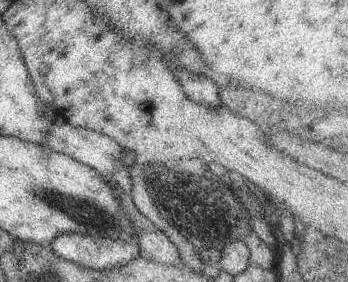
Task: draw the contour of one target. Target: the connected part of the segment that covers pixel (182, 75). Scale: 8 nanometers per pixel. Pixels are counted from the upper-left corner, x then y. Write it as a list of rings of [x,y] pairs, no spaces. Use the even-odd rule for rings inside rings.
[[[175,68],[172,71],[173,76],[179,80],[183,94],[195,102],[195,104],[203,104],[203,106],[211,106],[211,108],[221,108],[221,100],[217,94],[217,88],[213,81],[201,74],[191,74],[185,68]]]

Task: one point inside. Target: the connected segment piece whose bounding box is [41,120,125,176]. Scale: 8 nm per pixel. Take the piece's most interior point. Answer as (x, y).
(90, 148)

